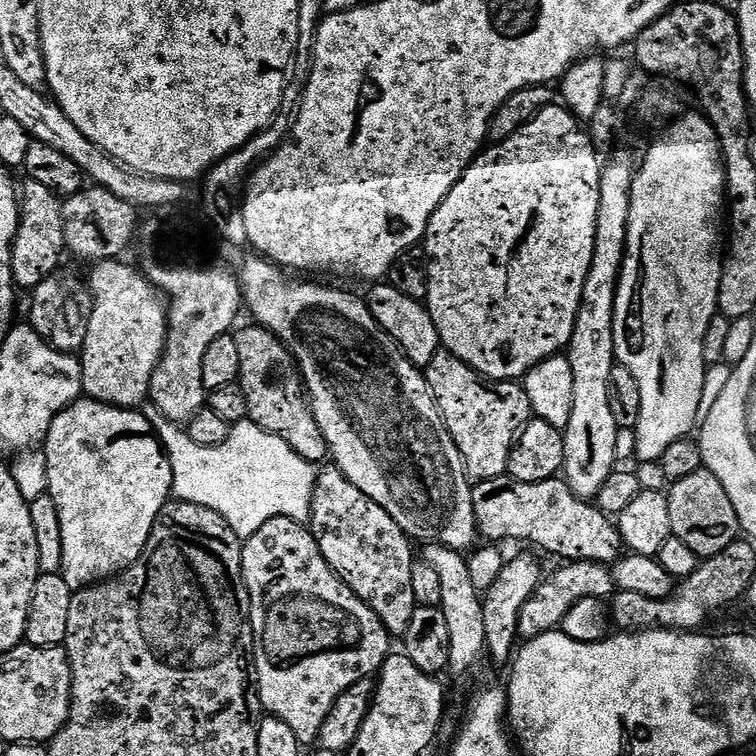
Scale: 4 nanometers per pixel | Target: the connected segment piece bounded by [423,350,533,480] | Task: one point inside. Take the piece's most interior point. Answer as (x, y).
(484, 417)

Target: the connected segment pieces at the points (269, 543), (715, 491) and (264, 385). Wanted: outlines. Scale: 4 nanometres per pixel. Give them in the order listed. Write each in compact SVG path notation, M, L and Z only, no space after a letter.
M279 516L273 520L267 520L260 529L247 537L243 541L242 551L240 553L240 570L244 587L248 590L250 597L250 615L252 617L252 635L254 637L254 651L252 654L252 663L254 665L254 688L258 693L258 704L261 709L269 716L274 716L282 722L290 726L290 730L294 732L300 742L306 740L315 741L320 735L320 727L322 722L326 720L326 714L330 714L330 710L334 706L334 702L342 693L351 688L352 685L361 683L368 676L379 671L390 655L388 649L388 640L390 634L384 629L384 623L374 614L374 610L370 610L370 606L363 604L345 584L340 581L334 574L332 567L326 562L326 558L322 558L322 554L316 545L316 539L312 537L311 531L301 521L291 520L285 516Z
M701 466L694 470L694 474L686 474L686 478L675 481L667 489L666 495L672 535L686 542L697 558L718 554L741 535L740 519L734 510L732 496L726 494L722 482L709 468Z
M259 326L244 328L240 333L235 333L236 353L238 354L238 383L241 392L244 393L244 405L248 408L248 419L264 428L270 434L282 438L291 446L292 451L298 453L303 460L308 460L314 466L329 459L328 443L324 440L322 430L318 422L312 416L312 409L306 399L306 389L302 383L299 367L292 359L292 353L286 345L272 332Z

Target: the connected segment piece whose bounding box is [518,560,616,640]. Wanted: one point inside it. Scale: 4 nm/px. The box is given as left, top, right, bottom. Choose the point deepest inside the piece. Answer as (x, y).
(543, 612)

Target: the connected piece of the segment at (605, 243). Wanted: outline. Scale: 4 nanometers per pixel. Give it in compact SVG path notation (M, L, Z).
M604 208L604 220L598 220L596 223L596 241L592 261L582 290L580 309L576 314L572 337L566 349L570 370L574 376L574 398L570 406L570 420L562 429L564 434L562 476L571 492L586 501L595 498L598 490L602 488L602 482L606 482L608 475L617 467L616 435L618 435L618 429L614 422L614 414L610 414L608 387L610 386L610 370L614 367L612 315L616 305L616 285L620 279L620 265L624 262L624 239L627 233L628 219L624 216L624 212L620 212L620 208L616 208L616 212L608 212L608 208Z

